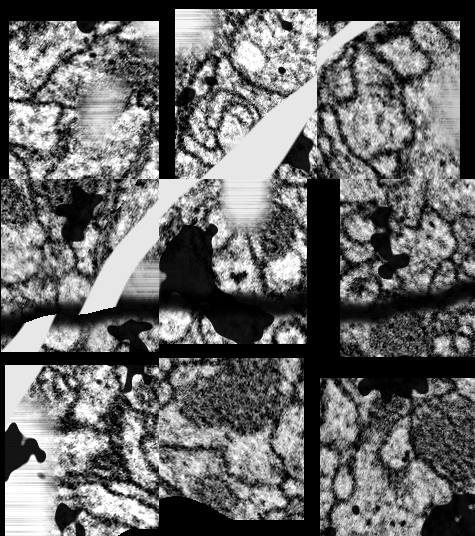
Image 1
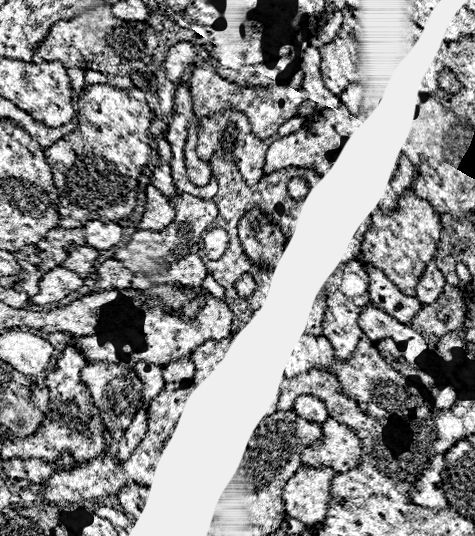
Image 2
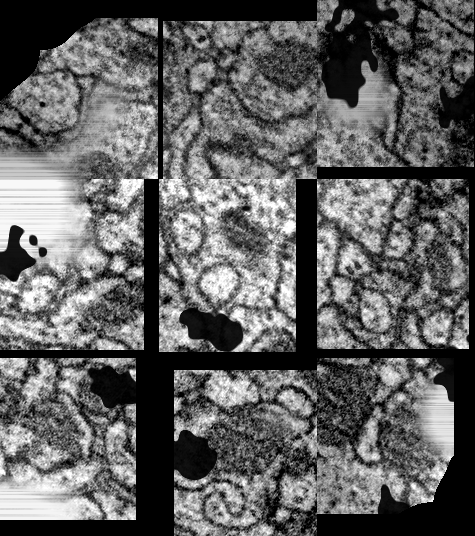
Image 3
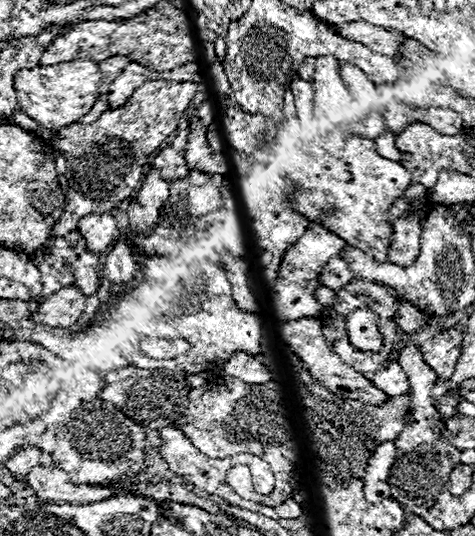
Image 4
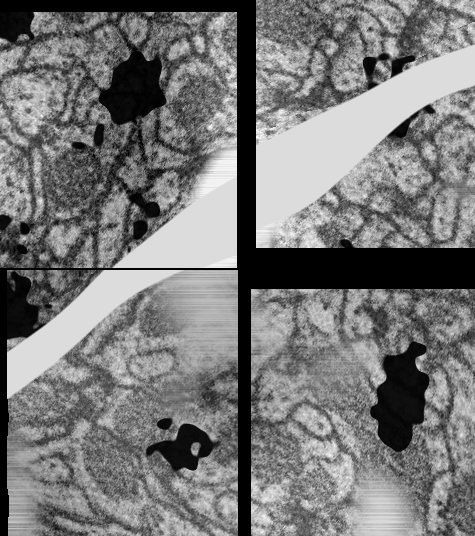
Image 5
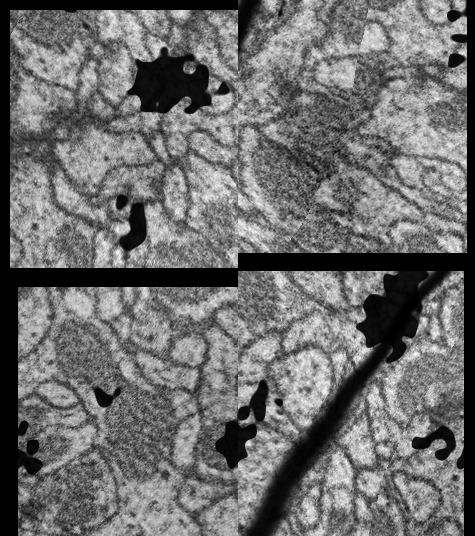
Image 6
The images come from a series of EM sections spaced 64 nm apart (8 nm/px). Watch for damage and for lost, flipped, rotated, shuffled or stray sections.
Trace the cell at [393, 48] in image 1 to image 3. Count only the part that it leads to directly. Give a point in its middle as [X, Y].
[399, 39]

